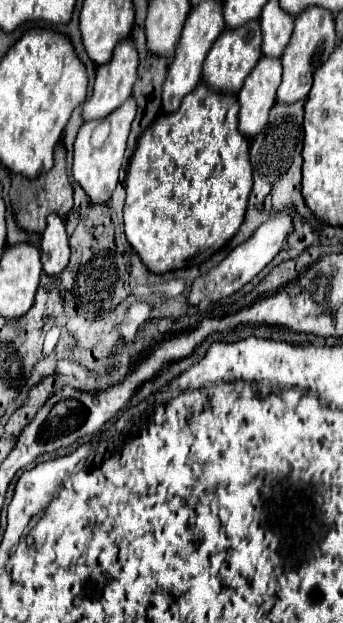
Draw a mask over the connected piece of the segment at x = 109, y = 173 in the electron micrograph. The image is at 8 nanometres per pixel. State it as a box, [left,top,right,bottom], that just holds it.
[73,98,137,202]

